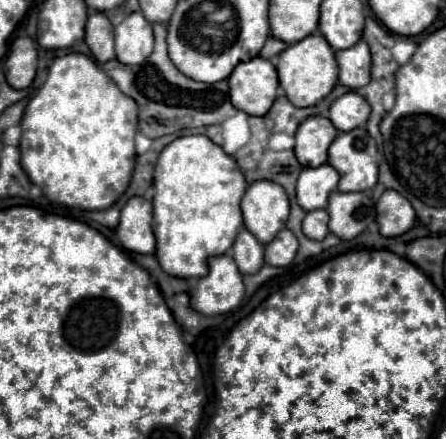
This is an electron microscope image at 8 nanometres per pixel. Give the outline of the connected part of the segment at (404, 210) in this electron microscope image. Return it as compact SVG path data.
M387 189L377 201L377 223L383 237L397 237L413 227L415 211L405 197Z

